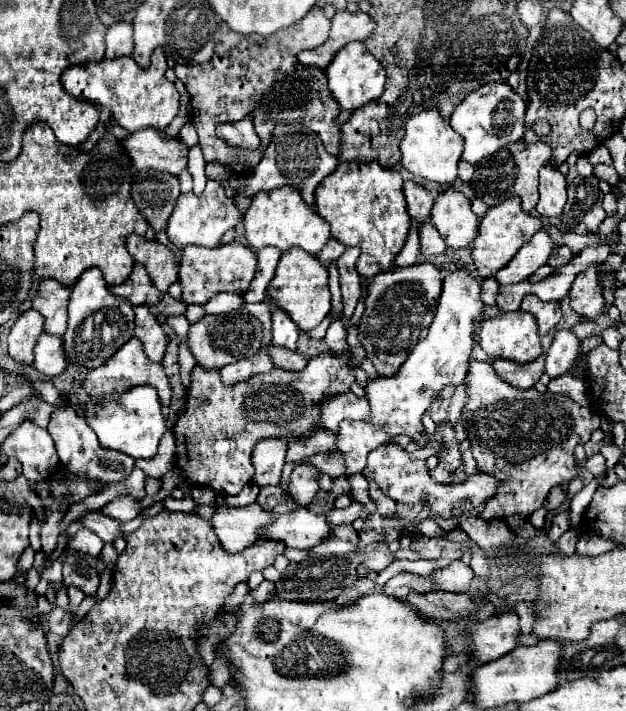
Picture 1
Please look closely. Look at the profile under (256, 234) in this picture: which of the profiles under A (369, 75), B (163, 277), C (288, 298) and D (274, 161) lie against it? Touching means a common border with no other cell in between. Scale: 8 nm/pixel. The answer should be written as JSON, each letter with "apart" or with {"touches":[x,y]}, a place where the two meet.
{"A":"apart","B":"apart","C":{"touches":[300,250]},"D":{"touches":[280,187]}}

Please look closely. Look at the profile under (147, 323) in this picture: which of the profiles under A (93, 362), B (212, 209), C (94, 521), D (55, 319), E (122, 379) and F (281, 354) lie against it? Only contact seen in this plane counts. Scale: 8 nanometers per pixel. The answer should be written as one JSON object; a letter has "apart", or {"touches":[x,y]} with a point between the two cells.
{"A":{"touches":[133,321]},"B":"apart","C":"apart","D":"apart","E":{"touches":[144,351]},"F":"apart"}

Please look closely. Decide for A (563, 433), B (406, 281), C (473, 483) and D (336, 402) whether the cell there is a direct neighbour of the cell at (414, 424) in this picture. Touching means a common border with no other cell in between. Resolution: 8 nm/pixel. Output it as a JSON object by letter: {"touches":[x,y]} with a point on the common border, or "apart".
{"A":{"touches":[467,370]},"B":{"touches":[437,300]},"C":{"touches":[371,451]},"D":{"touches":[358,420]}}

